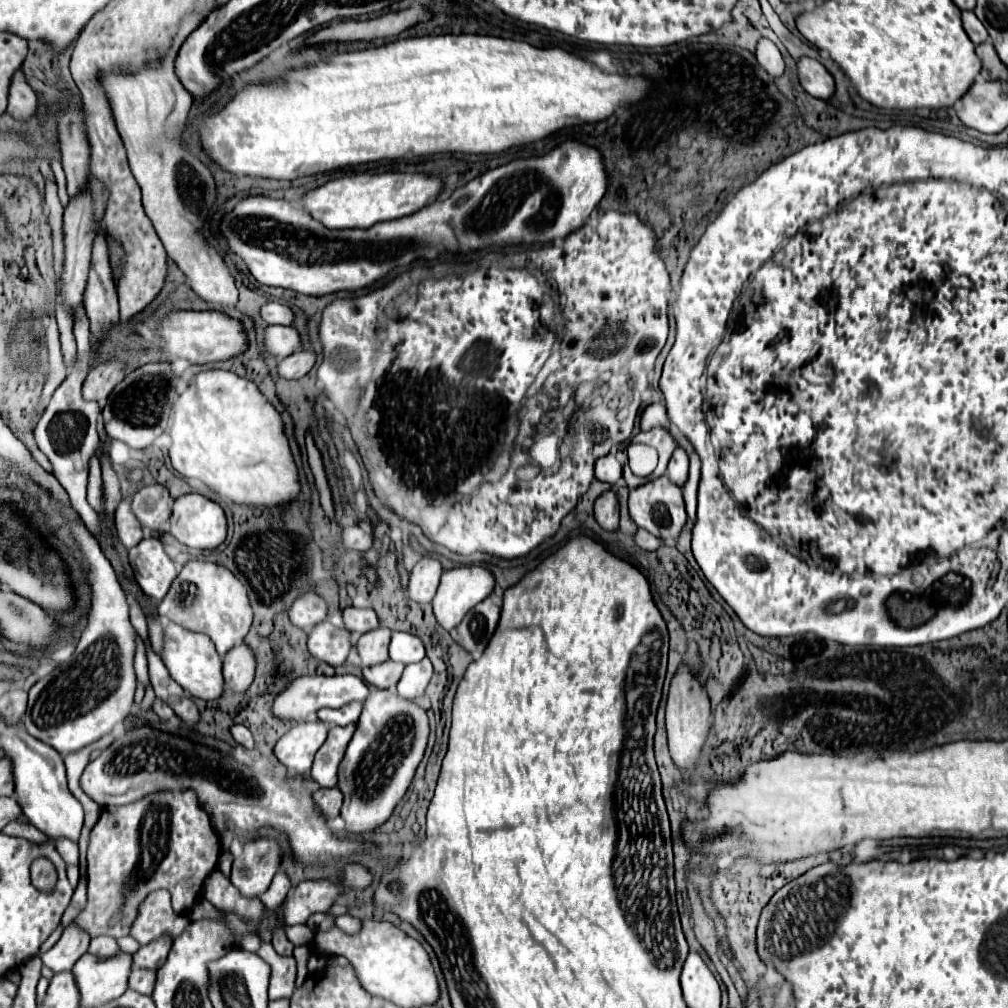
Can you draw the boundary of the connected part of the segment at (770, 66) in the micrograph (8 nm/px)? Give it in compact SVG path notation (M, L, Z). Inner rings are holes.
M761 39L757 45L757 53L755 53L759 65L763 65L763 69L773 77L779 79L785 71L785 63L783 57L779 53L779 49L769 41L769 39Z

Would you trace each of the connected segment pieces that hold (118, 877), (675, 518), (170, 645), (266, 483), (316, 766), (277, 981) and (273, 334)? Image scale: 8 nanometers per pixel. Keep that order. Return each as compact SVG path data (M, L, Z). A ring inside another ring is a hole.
M193 791L155 793L153 799L147 797L131 805L103 809L97 825L93 827L89 835L87 905L73 919L73 923L81 927L91 939L99 935L109 935L115 939L129 935L131 925L139 913L141 901L145 901L145 897L155 889L167 889L171 893L171 903L175 913L181 913L181 911L187 913L197 899L197 891L201 895L201 887L205 879L211 875L213 867L217 867L219 855L221 855L219 835L215 835L209 815L203 813L203 807L197 803L197 797Z
M665 475L637 487L637 489L631 489L631 493L629 493L629 515L637 523L637 527L647 529L651 535L659 537L663 541L663 545L675 545L679 535L681 535L681 529L687 521L681 489L677 485L673 485Z
M167 621L165 629L163 629L163 649L161 649L161 659L165 663L165 667L169 669L171 677L193 697L211 701L221 697L223 693L223 675L221 675L221 657L215 651L213 641L203 635L203 633L195 633L189 631L177 623Z
M209 369L197 373L189 389L179 395L179 401L173 405L171 415L171 447L169 459L175 471L183 477L193 477L209 487L213 487L223 497L235 503L247 505L279 505L295 499L299 493L299 477L297 467L291 457L289 443L283 433L283 423L279 413L267 399L259 393L259 389L247 381L237 377L231 371L223 369Z
M345 725L345 727L331 727L329 737L325 745L319 749L313 761L311 777L321 785L321 787L335 787L337 785L337 773L339 773L339 763L343 761L345 749L353 737L355 725Z
M261 941L257 955L271 965L271 981L269 981L269 999L291 997L295 989L297 977L297 961L295 957L281 957L275 953L271 943Z
M269 325L265 329L265 351L273 357L287 357L293 351L301 347L299 333L293 327L283 327L283 325Z

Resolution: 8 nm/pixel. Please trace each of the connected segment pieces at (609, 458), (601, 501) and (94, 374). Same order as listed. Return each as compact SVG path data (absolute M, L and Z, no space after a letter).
M613 453L601 457L597 463L595 463L595 477L603 483L617 483L621 479L621 463L615 459Z
M607 491L595 501L595 521L609 533L619 531L619 505L615 493Z
M109 361L101 367L89 371L83 383L83 399L87 401L103 401L115 389L115 385L125 377L125 367L121 363Z

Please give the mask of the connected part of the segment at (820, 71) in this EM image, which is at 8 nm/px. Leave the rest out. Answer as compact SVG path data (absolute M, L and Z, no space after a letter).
M801 57L797 61L797 73L799 73L799 83L801 87L817 97L817 99L829 99L835 91L835 83L833 77L829 75L829 71L815 59L811 57Z

